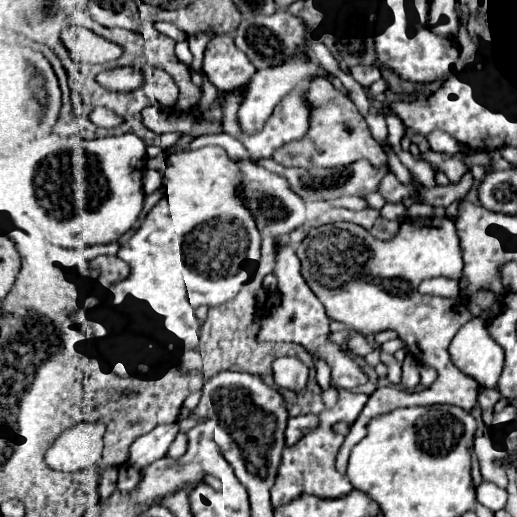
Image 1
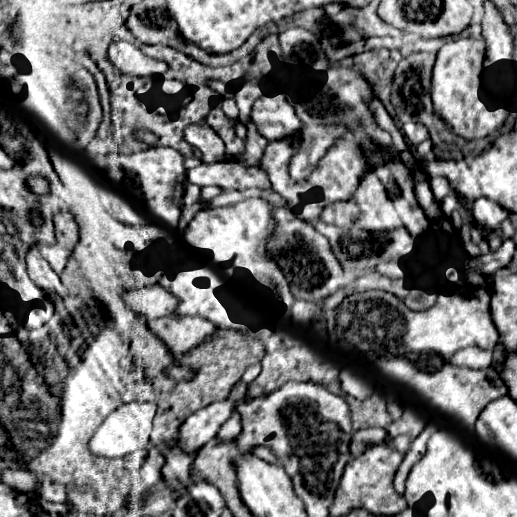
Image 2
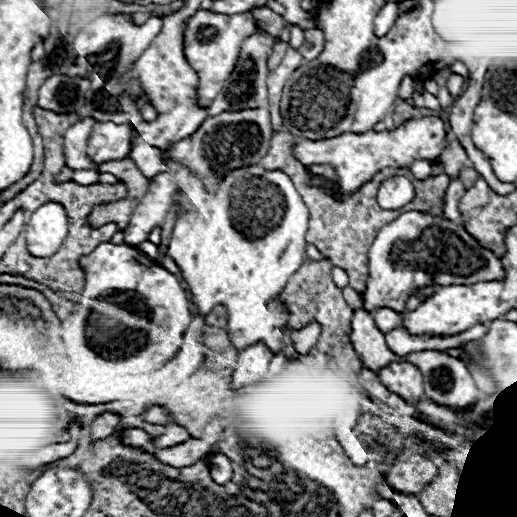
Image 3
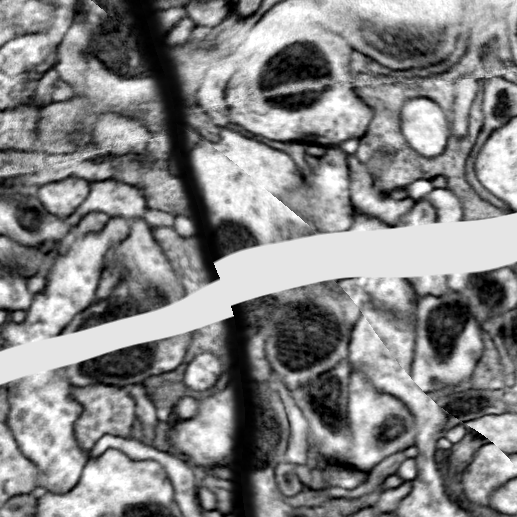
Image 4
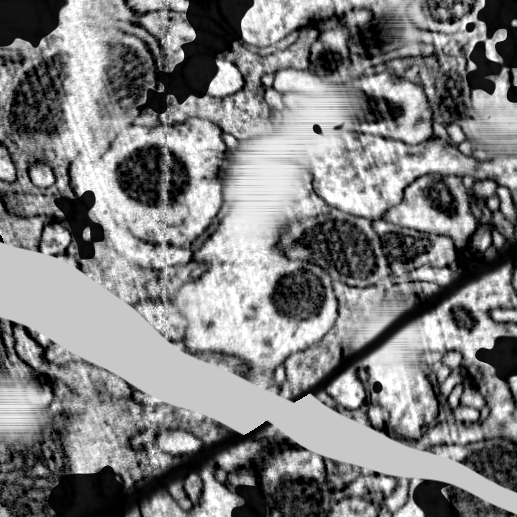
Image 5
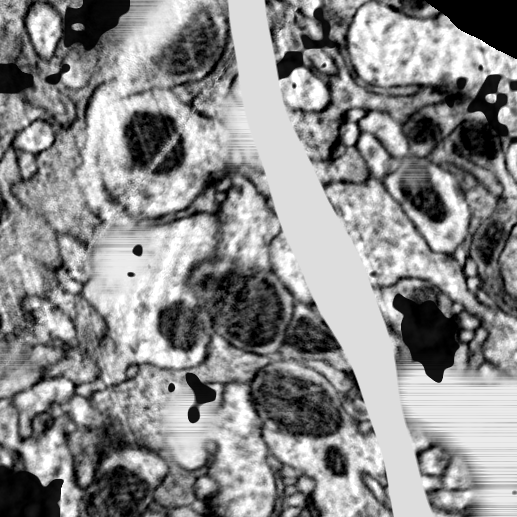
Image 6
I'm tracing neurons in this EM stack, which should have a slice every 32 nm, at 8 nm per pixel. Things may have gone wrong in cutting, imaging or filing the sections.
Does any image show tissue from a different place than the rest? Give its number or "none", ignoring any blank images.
none

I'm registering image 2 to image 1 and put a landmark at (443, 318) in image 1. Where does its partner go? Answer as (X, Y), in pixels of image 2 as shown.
(473, 392)

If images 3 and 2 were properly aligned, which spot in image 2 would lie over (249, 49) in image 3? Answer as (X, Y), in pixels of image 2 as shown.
(394, 241)

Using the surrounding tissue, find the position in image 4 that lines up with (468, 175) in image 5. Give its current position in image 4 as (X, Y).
(415, 451)

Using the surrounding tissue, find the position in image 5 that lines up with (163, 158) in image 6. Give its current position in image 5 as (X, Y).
(169, 183)

